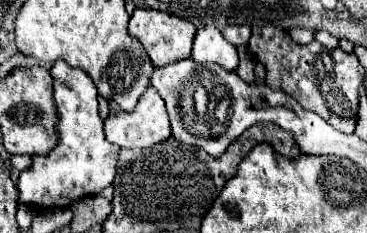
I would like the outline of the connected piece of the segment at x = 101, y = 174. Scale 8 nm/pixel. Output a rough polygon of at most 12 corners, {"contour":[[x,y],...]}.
{"contour":[[50,75],[58,143],[18,177],[20,203],[68,207],[112,185],[94,81]]}

